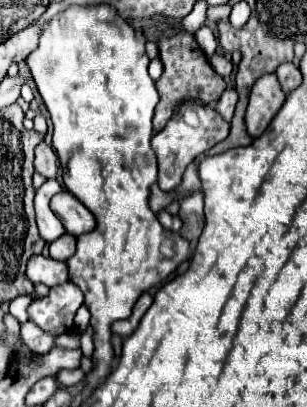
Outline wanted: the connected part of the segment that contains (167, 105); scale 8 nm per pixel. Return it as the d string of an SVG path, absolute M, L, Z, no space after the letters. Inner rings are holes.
M163 22L163 24L157 24L157 26L145 30L147 40L157 44L159 58L163 62L163 74L155 82L159 96L161 96L161 100L155 108L155 118L153 118L155 132L165 128L165 124L169 122L169 118L173 116L173 112L179 104L183 104L187 100L201 100L203 104L213 104L219 98L219 94L223 94L223 90L225 90L225 80L209 66L205 52L201 52L201 48L191 32L177 30L173 36L165 36L165 32L171 30L173 26L175 24L171 24L171 22Z

